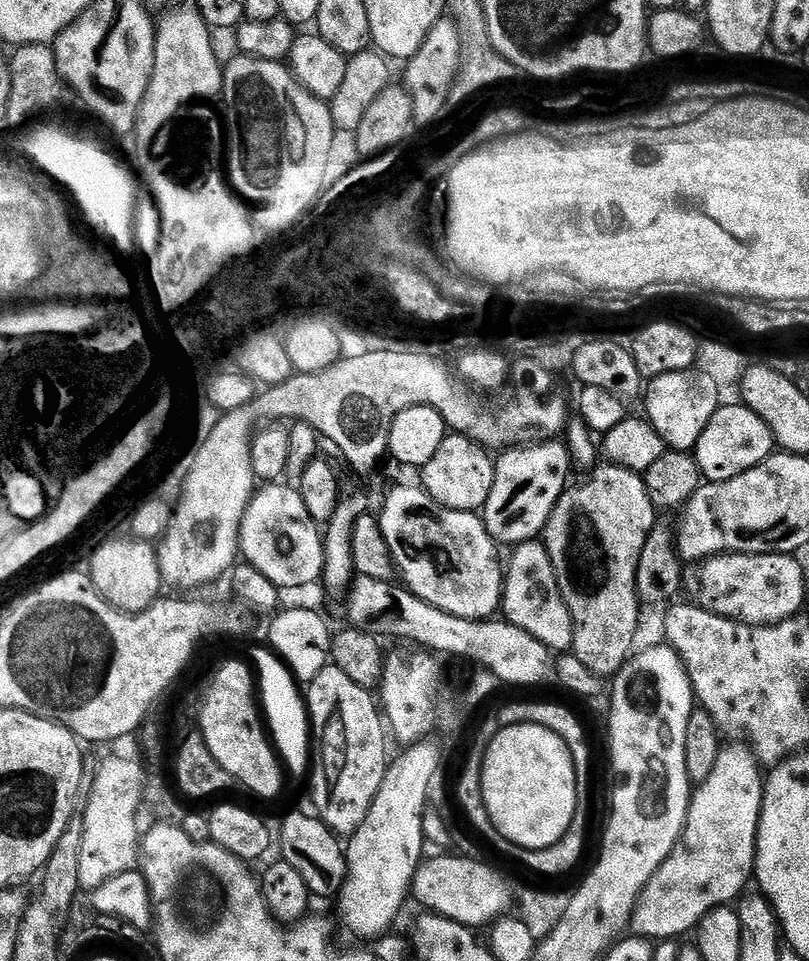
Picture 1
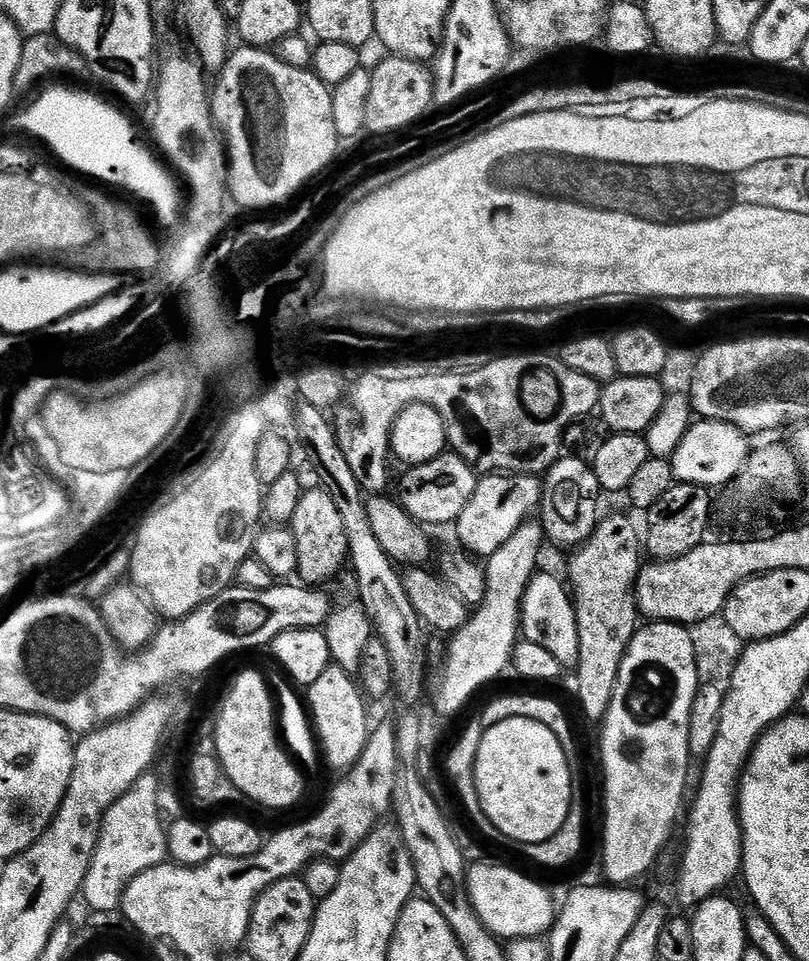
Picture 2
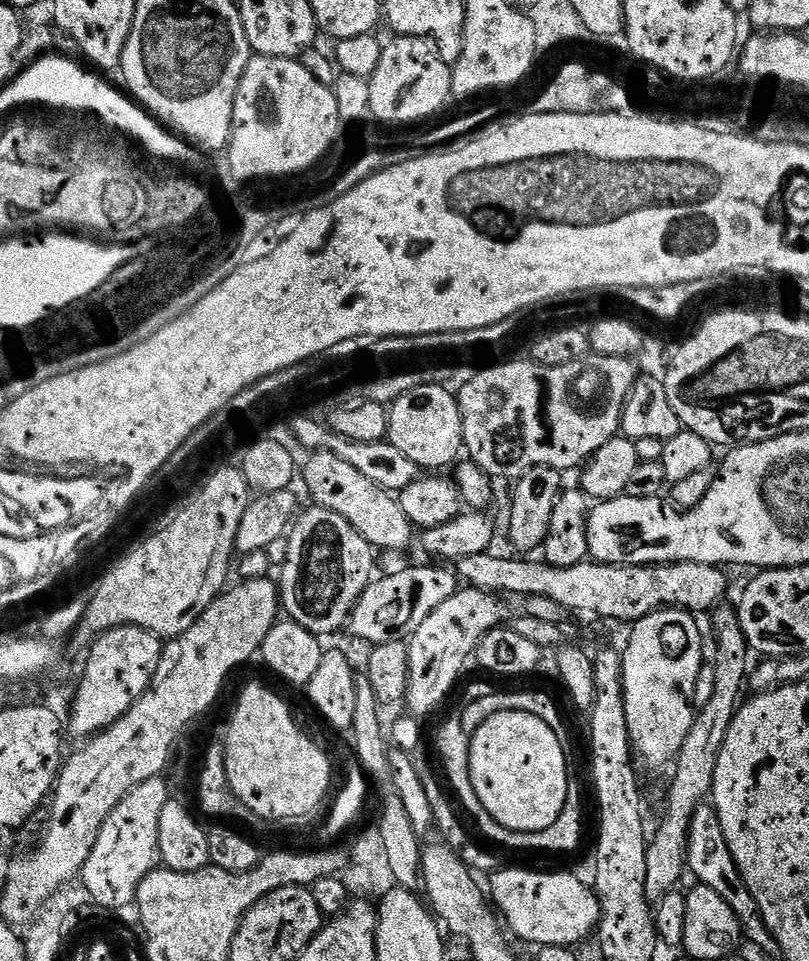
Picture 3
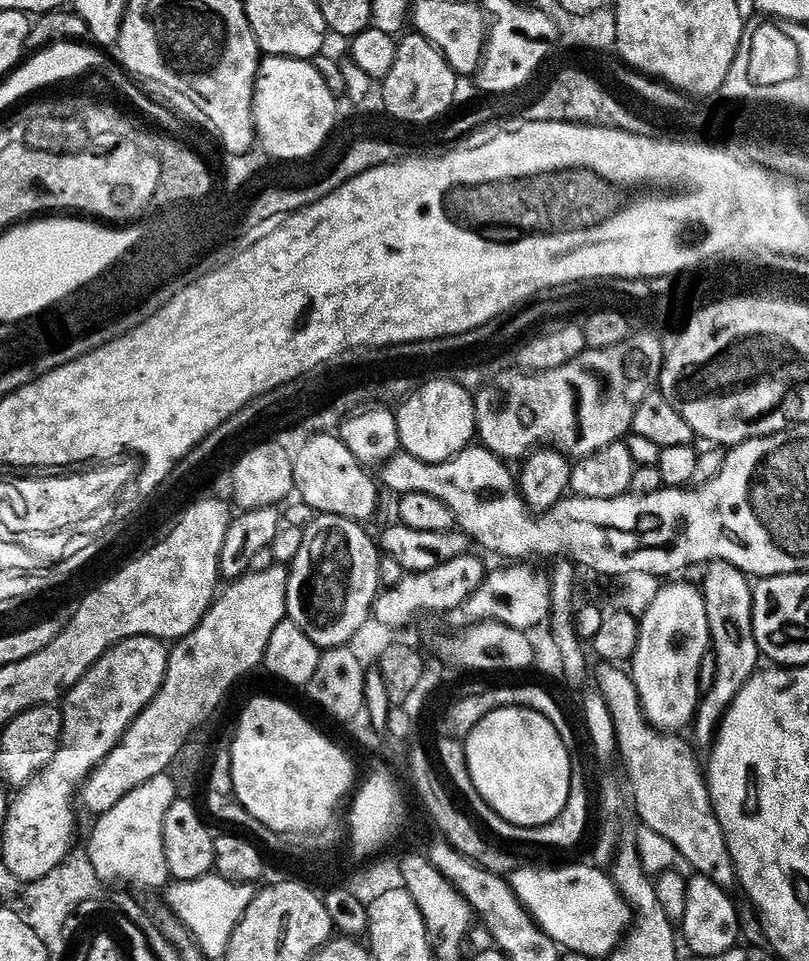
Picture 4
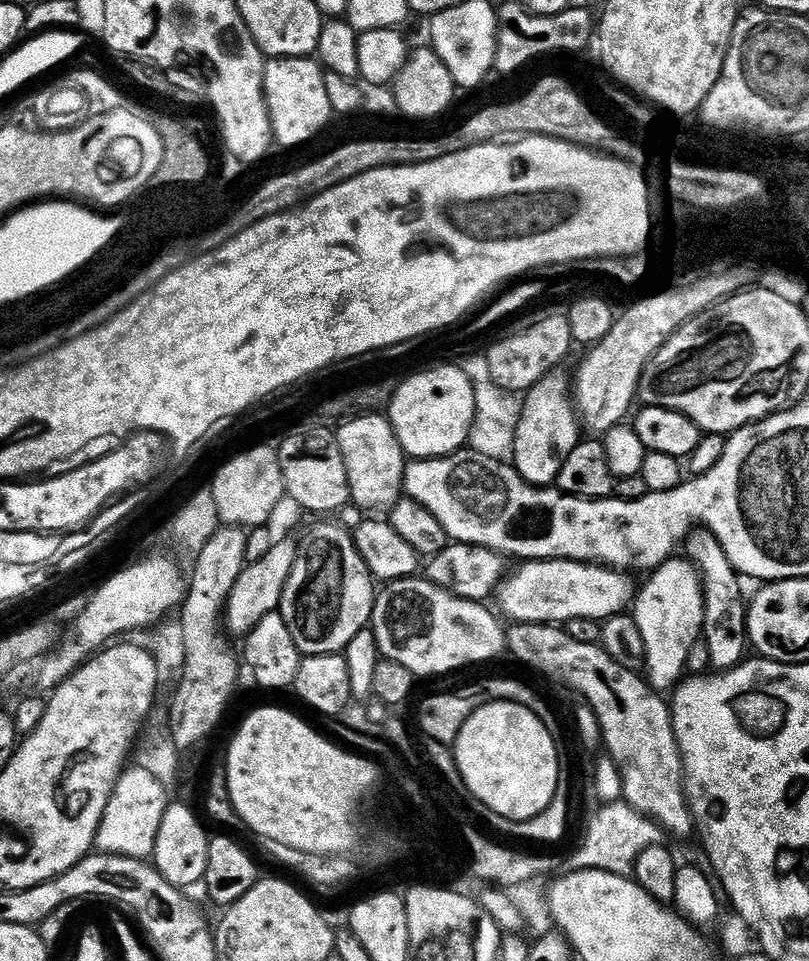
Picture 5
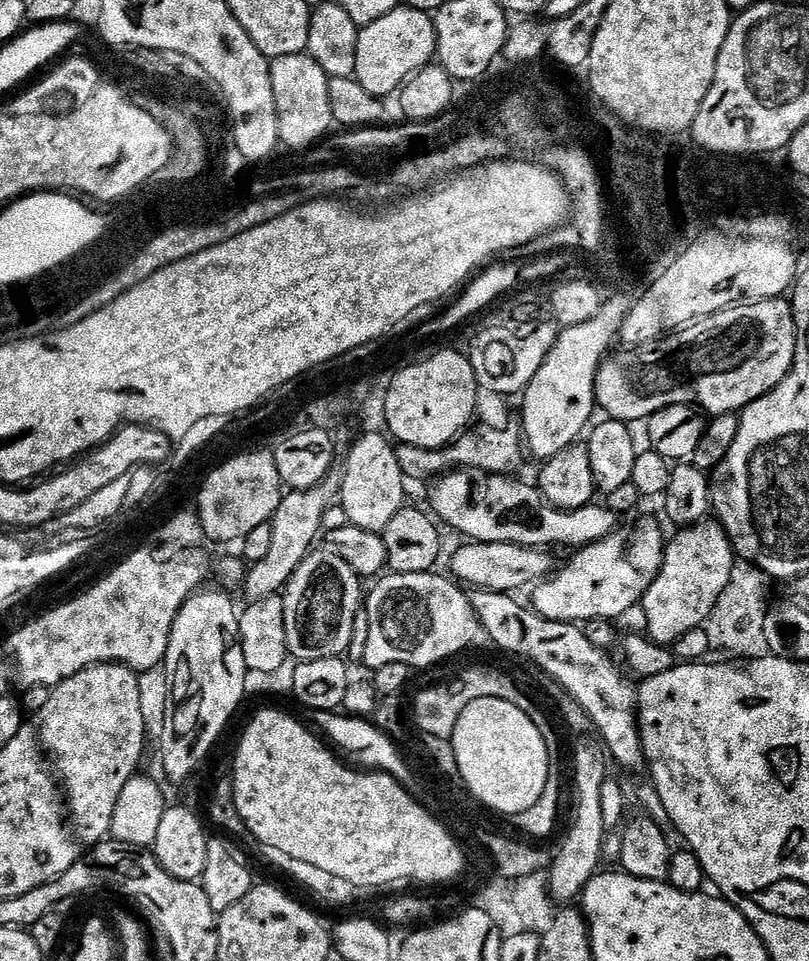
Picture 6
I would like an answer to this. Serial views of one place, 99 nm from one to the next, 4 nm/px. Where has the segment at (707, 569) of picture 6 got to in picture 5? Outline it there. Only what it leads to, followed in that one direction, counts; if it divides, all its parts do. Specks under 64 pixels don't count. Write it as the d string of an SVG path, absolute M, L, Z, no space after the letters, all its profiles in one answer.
M673 558L660 565L651 573L644 584L644 589L634 596L634 617L642 641L645 642L646 679L657 693L664 694L675 689L685 675L690 650L702 639L704 630L704 578L696 565L687 558Z

